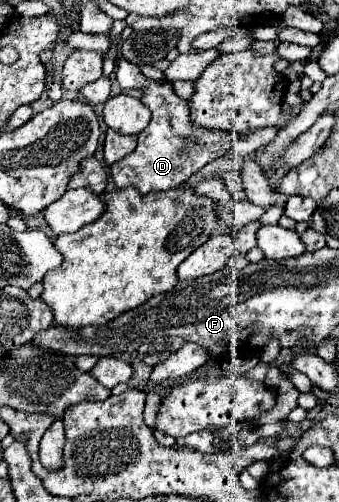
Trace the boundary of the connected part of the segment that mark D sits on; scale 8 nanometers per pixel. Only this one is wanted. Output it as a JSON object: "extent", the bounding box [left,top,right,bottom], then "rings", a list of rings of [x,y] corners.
{"extent":[110,57,238,195],"rings":[[[116,57],[114,61],[116,61],[116,81],[120,83],[120,87],[122,89],[142,87],[146,91],[142,103],[152,111],[150,125],[142,133],[138,133],[138,147],[110,167],[112,179],[118,189],[134,187],[144,195],[150,191],[174,189],[188,177],[192,177],[200,167],[224,155],[238,139],[238,135],[230,131],[208,131],[196,127],[188,115],[188,101],[178,97],[168,81],[150,83],[136,65],[124,61],[122,57]]]}

